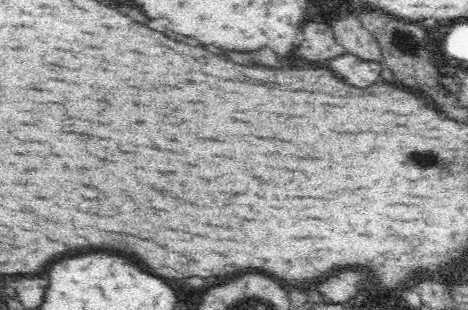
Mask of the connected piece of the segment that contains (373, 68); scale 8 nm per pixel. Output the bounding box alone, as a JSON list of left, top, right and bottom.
[329,54,381,89]

